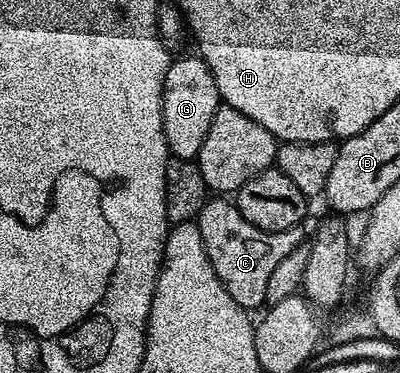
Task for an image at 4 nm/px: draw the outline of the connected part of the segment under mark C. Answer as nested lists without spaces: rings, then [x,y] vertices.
[[[209,197],[195,224],[202,232],[202,244],[206,244],[206,256],[210,256],[210,264],[214,264],[214,272],[218,272],[226,292],[234,296],[234,300],[241,308],[256,312],[265,305],[266,284],[269,283],[274,268],[305,241],[303,229],[295,226],[282,232],[263,230],[250,224],[250,220],[242,216],[235,201],[228,199],[227,202],[224,198],[227,197]]]

